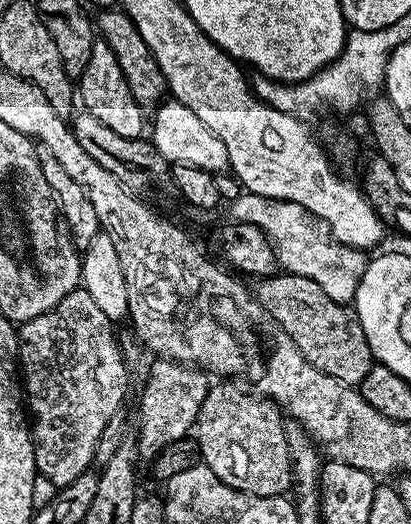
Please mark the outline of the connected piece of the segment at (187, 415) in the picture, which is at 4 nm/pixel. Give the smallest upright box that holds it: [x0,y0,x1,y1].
[135,359,210,462]

